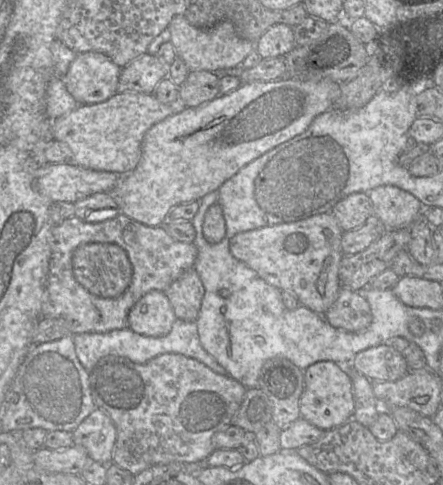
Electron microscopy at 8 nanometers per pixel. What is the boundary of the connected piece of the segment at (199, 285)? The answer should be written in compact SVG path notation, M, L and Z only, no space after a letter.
M195 268L187 270L165 291L176 319L196 321L204 296L204 286Z

